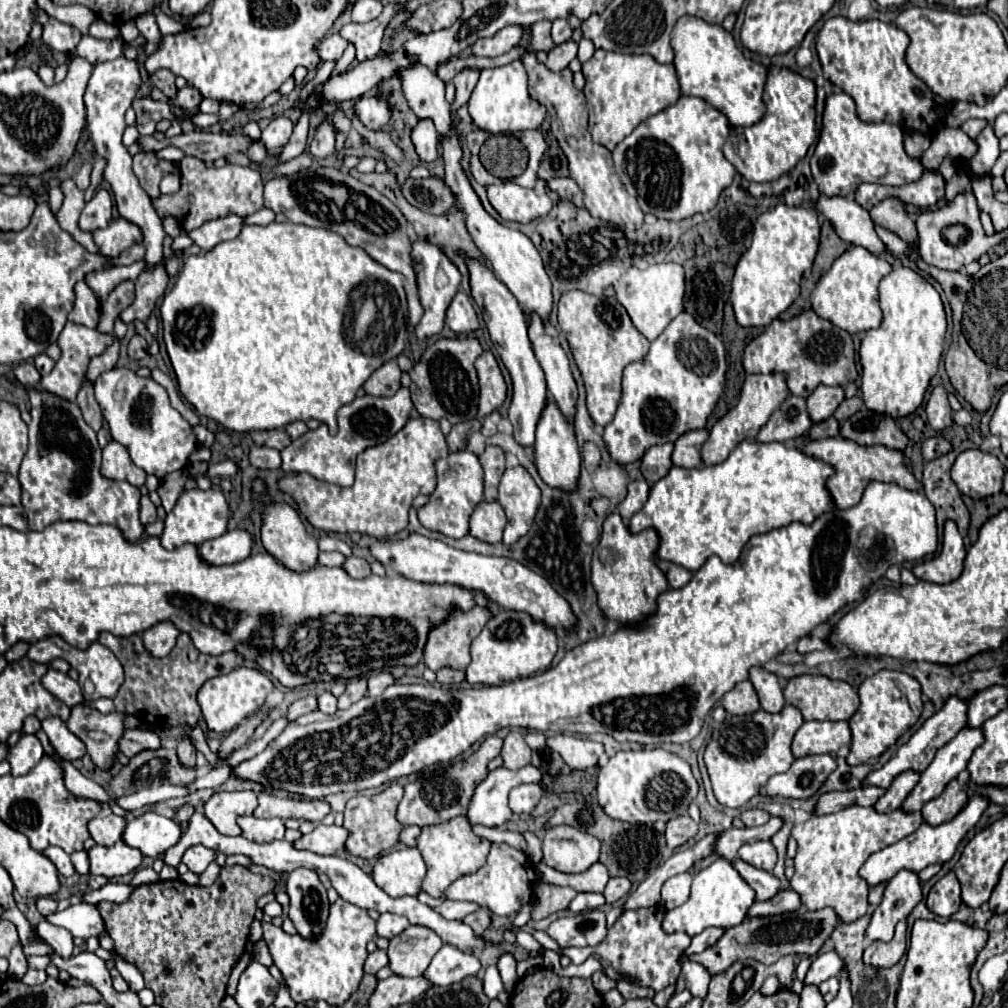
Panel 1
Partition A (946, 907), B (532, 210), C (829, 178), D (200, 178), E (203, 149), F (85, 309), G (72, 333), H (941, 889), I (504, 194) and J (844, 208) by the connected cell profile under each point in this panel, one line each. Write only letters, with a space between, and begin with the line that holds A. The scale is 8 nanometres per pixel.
A H
B I
C
D
E
F
G
J

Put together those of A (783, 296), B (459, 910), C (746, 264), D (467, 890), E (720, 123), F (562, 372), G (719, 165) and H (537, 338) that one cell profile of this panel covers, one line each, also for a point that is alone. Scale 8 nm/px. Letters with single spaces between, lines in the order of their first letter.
A C
B
D
E G
F H

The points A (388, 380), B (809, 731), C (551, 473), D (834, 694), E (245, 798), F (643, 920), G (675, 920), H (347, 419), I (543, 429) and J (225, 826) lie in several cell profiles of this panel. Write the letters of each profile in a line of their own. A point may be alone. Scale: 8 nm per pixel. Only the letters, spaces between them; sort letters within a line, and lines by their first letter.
A
B
C I
D
E J
F
G
H

